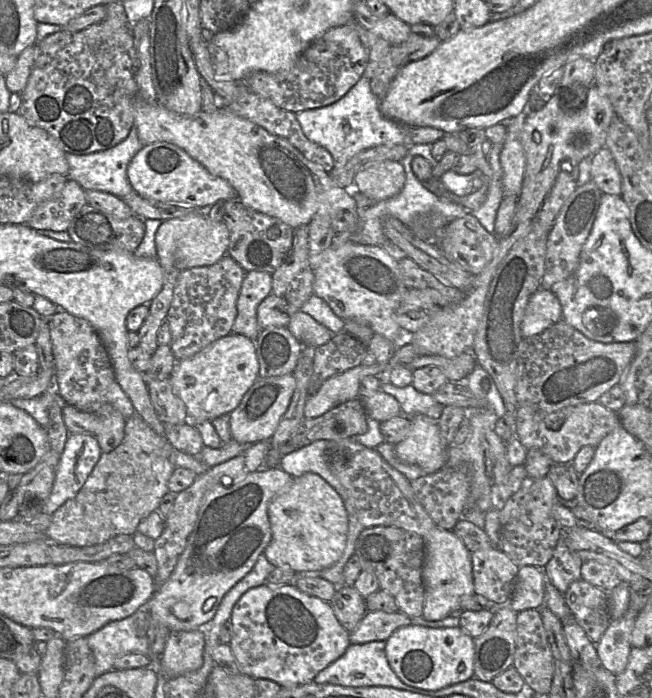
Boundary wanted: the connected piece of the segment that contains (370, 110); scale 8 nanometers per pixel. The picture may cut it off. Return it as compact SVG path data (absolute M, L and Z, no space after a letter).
M365 75L338 101L328 106L297 112L296 117L307 138L331 153L334 168L343 167L356 154L371 147L431 145L446 135L444 131L431 126L412 127L384 116L379 107L379 99L373 93L370 81Z

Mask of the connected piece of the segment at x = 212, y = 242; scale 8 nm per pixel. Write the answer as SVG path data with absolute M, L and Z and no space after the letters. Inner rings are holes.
M194 212L182 218L163 221L156 237L157 259L162 268L175 267L180 271L194 267L211 266L227 253L230 241L224 222L213 222L207 214Z

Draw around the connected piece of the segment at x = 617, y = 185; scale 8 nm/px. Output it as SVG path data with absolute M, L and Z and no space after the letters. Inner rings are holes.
M603 147L592 156L590 177L603 193L621 196L621 174L608 148Z

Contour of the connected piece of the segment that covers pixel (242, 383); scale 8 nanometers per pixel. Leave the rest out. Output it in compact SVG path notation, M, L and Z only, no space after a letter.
M229 333L192 357L176 361L170 374L173 393L186 405L191 421L212 421L232 412L258 378L255 341Z

